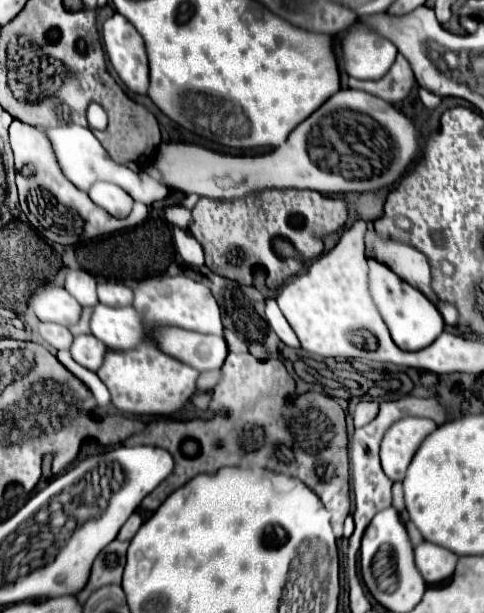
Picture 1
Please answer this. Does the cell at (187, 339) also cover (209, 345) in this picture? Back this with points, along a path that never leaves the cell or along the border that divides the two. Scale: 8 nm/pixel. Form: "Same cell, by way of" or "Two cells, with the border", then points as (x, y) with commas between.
Same cell, by way of (199, 337)

